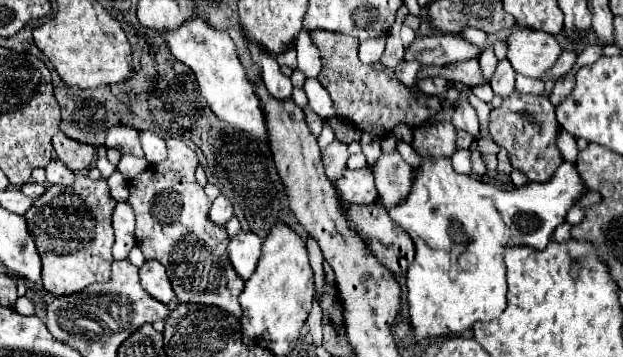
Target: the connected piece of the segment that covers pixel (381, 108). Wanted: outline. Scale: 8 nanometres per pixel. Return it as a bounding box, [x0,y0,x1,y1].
[310,30,442,138]

